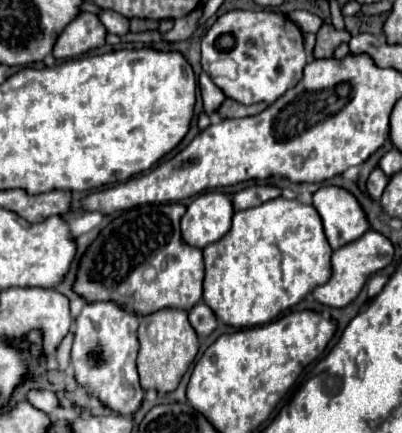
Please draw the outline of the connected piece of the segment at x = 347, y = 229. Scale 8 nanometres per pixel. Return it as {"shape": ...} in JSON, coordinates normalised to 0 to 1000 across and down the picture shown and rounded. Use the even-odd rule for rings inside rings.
{"shape":[[[846,432],[791,436],[781,446],[781,478],[826,575],[846,575],[915,533],[915,506],[896,469]]]}

